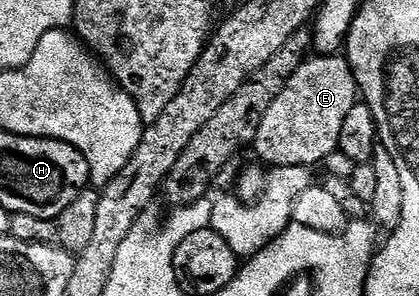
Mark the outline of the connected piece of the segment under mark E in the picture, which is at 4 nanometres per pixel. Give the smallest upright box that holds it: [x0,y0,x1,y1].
[253,56,357,167]

